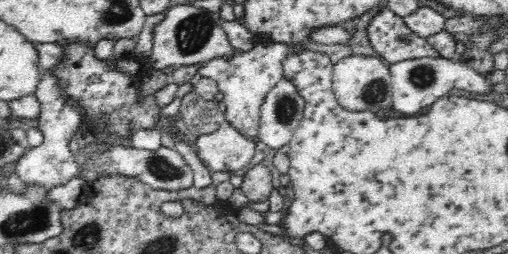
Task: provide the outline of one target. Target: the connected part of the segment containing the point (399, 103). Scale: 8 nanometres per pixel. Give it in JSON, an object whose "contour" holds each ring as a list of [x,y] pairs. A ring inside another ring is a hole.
{"contour":[[[422,57],[407,59],[390,64],[393,107],[399,112],[415,115],[423,111],[423,107],[431,107],[437,99],[445,97],[451,91],[471,91],[471,93],[489,92],[489,81],[484,74],[475,71],[467,62],[448,60],[443,57]]]}

